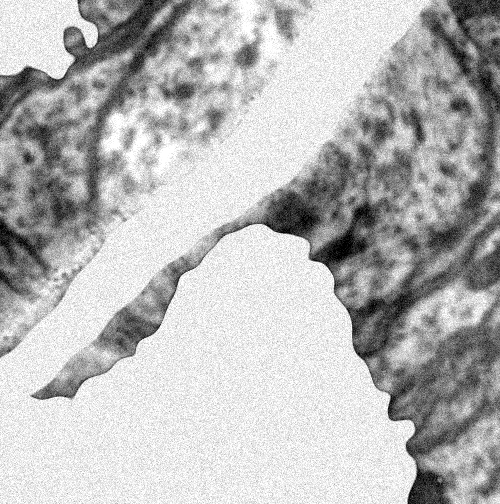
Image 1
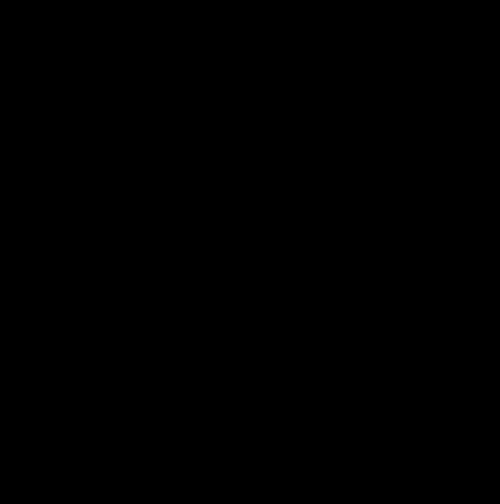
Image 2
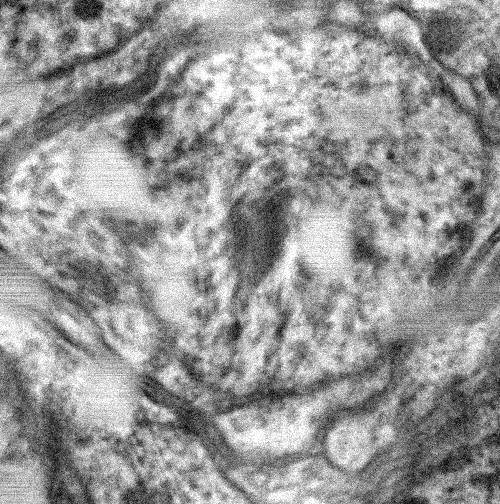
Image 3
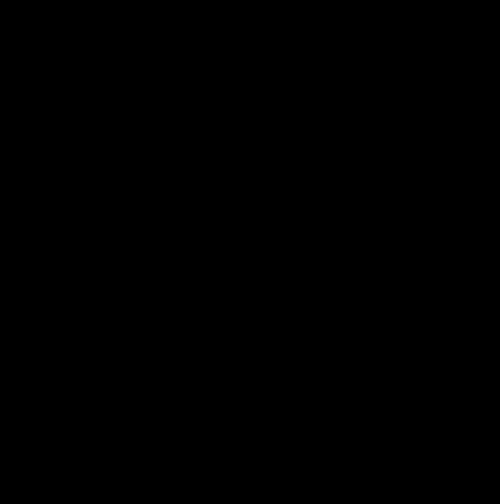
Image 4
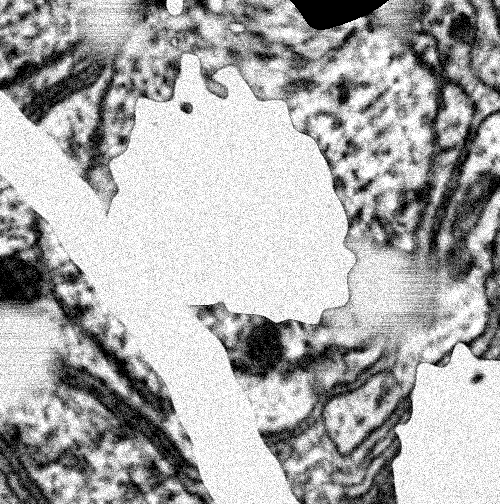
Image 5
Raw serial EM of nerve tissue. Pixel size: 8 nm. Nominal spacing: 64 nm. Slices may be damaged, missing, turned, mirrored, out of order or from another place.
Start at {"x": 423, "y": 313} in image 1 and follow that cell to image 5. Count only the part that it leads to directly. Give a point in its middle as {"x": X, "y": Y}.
{"x": 462, "y": 310}

